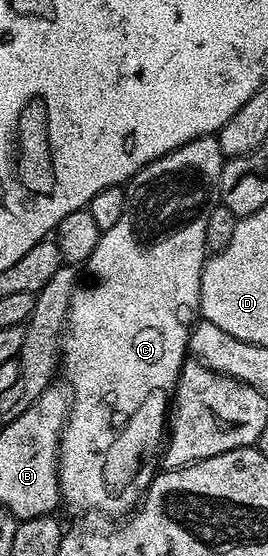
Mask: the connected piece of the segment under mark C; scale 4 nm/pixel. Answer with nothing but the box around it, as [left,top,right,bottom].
[60,135,226,518]

